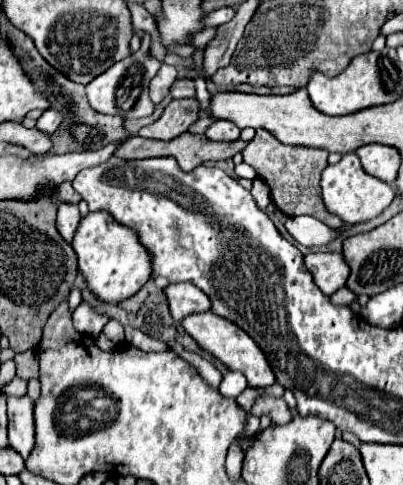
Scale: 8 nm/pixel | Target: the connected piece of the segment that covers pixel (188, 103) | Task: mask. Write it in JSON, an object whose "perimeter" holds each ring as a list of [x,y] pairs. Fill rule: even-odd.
{"perimeter":[[[182,98],[182,100],[170,100],[170,104],[164,108],[160,118],[154,124],[144,126],[138,136],[144,138],[158,138],[158,140],[172,140],[178,134],[186,132],[190,124],[194,124],[198,118],[198,100],[196,98]]]}

